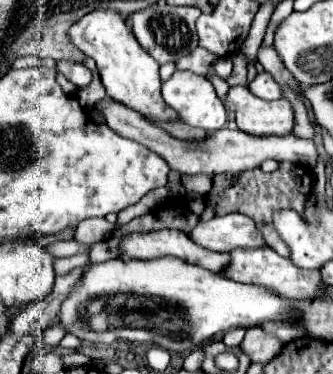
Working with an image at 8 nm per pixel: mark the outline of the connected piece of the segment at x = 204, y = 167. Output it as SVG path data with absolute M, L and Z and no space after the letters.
M104 97L100 101L94 103L94 107L104 115L106 125L112 127L116 133L128 137L128 139L136 139L140 143L144 143L148 149L156 151L160 157L164 157L170 165L172 171L178 171L180 175L194 175L194 173L208 173L208 175L218 175L218 173L242 173L248 169L256 169L260 167L266 159L276 159L276 161L290 161L290 163L300 163L300 165L308 165L308 167L316 167L316 145L312 139L300 139L294 133L288 135L248 135L240 129L220 129L216 133L212 133L210 137L206 137L204 141L196 143L196 141L180 141L174 139L172 135L168 135L164 129L156 127L154 123L150 123L146 117L142 117L138 111L110 99Z

